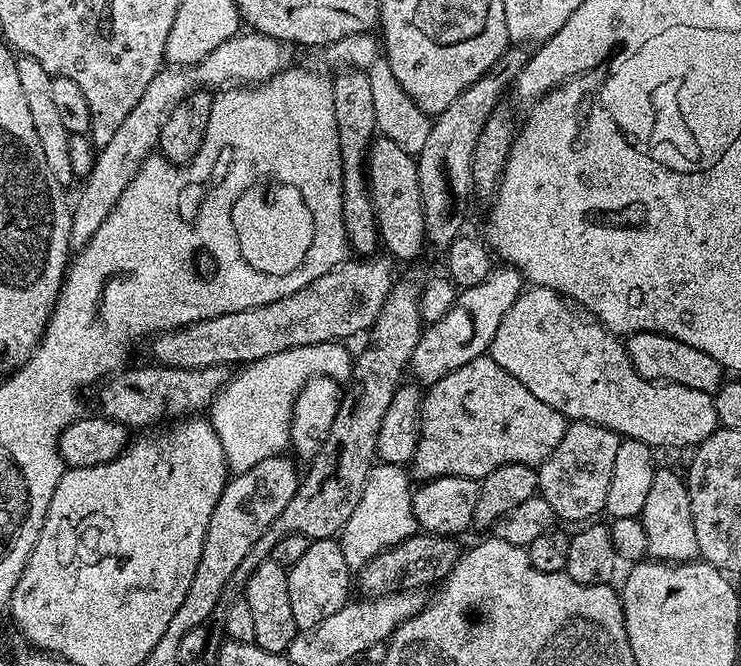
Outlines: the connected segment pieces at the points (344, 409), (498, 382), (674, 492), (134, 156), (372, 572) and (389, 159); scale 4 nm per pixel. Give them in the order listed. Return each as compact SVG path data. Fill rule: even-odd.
M422 260L405 268L407 269L401 276L399 273L393 281L387 300L381 306L378 318L369 331L370 344L353 359L351 377L322 450L309 463L307 474L301 477L300 485L286 504L285 510L271 523L266 533L254 542L250 553L242 558L233 577L226 582L208 623L211 637L221 637L225 633L227 611L239 600L240 591L248 584L254 570L271 557L274 546L282 538L289 537L290 534L302 534L309 540L333 539L344 528L351 514L356 512L369 470L374 466L383 415L403 381L402 372L408 368L409 358L413 356L424 329L419 300L422 288L432 277L432 271Z
M491 355L480 356L474 362L446 374L423 393L420 401L420 437L410 461L410 472L417 481L427 482L443 476L465 476L481 481L503 464L544 463L559 442L566 427L566 418L546 402L538 402L514 374L502 370Z
M657 468L650 495L640 512L640 520L648 539L648 556L656 562L692 562L700 556L694 538L694 518L690 518L690 494L685 477L679 471Z
M248 30L222 42L222 46L214 50L214 54L210 54L202 62L193 64L190 68L168 66L160 71L154 82L146 86L146 94L142 94L138 106L134 106L130 114L126 114L126 122L118 126L114 138L110 138L110 142L106 142L106 146L97 151L94 166L83 181L84 189L81 190L80 197L74 200L70 226L72 248L79 250L86 247L90 238L94 238L98 226L106 222L110 210L114 210L118 198L122 198L126 186L130 186L134 174L138 174L144 159L153 155L154 149L159 145L162 126L176 104L179 104L185 96L203 88L220 90L225 86L262 84L289 67L287 51L289 52L289 49L281 41L261 32Z
M417 534L401 544L378 553L366 567L359 569L360 588L365 597L385 596L391 592L411 592L423 589L423 584L439 585L447 580L462 555L461 541L450 536Z
M385 136L373 140L372 148L368 151L368 188L372 191L376 225L380 230L380 243L385 249L389 248L387 251L397 261L400 259L404 260L403 262L415 261L420 256L419 252L426 248L422 191L418 186L416 161L417 157L413 153L402 150L402 146L398 146L398 142Z

